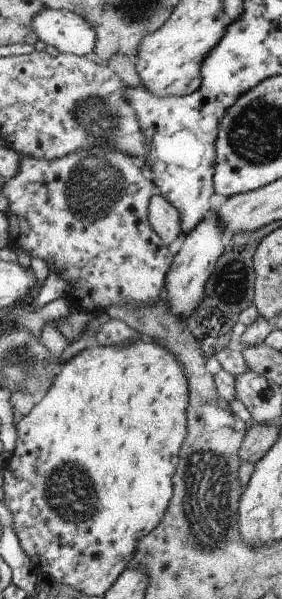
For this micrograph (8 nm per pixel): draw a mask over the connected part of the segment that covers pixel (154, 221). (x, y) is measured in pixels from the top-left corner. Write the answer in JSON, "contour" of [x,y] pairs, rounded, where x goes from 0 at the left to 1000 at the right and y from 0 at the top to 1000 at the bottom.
{"contour":[[[567,322],[535,331],[528,364],[535,377],[589,402],[592,409],[645,391],[645,366],[631,349]]]}

